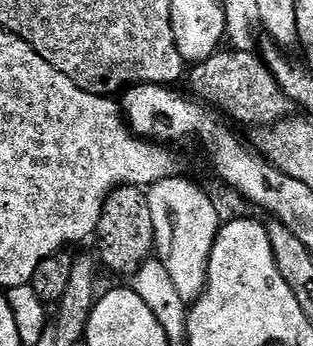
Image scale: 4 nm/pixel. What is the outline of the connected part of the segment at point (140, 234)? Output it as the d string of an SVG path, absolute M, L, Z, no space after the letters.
M118 186L106 198L98 221L96 239L102 262L114 274L133 276L146 262L151 261L154 249L152 208L148 208L146 190L141 186Z

